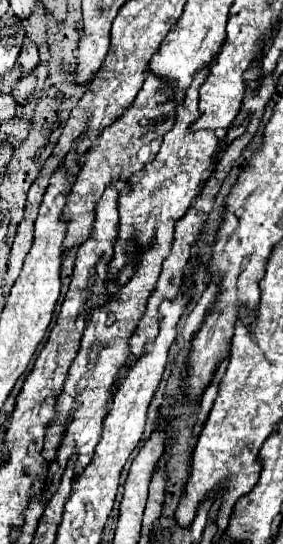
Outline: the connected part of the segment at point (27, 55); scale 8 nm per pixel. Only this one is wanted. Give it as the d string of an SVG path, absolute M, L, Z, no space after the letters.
M26 42L22 46L22 52L18 56L18 62L22 66L22 76L26 76L28 72L32 72L36 66L38 66L38 50L32 42Z

